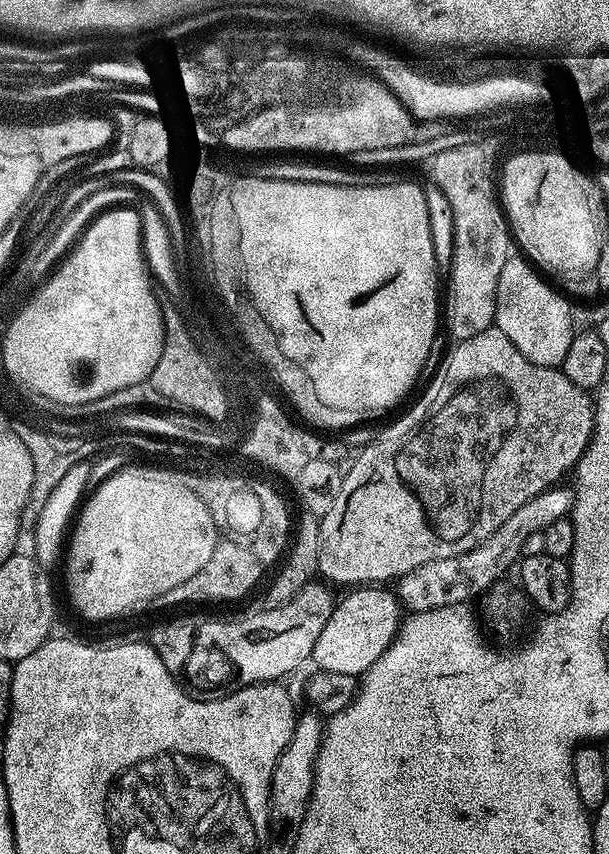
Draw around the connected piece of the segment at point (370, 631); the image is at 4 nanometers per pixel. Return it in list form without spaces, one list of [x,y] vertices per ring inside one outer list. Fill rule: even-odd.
[[[360,586],[349,596],[340,600],[336,609],[328,612],[326,626],[322,626],[322,634],[318,634],[318,642],[314,642],[310,660],[319,671],[346,674],[353,678],[363,677],[368,667],[378,660],[387,650],[396,636],[396,629],[402,620],[402,609],[384,586]]]

